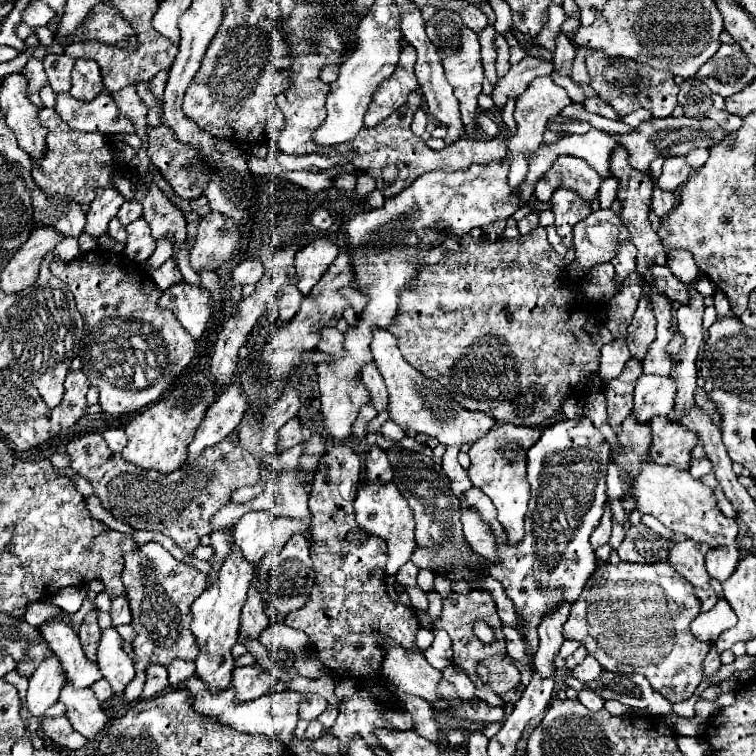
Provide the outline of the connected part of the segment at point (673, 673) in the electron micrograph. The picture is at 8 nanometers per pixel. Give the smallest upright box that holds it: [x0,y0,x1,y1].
[562,571,712,703]

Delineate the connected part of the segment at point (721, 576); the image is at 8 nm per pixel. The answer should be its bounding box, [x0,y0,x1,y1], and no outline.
[706,543,740,581]

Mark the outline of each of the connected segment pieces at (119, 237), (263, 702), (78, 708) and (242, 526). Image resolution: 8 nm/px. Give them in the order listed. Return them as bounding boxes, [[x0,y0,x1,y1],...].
[[108,219,126,243],[182,677,300,745],[60,679,108,739],[234,511,304,567]]

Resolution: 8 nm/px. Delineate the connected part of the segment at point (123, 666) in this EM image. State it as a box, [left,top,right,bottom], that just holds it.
[98,627,134,693]

